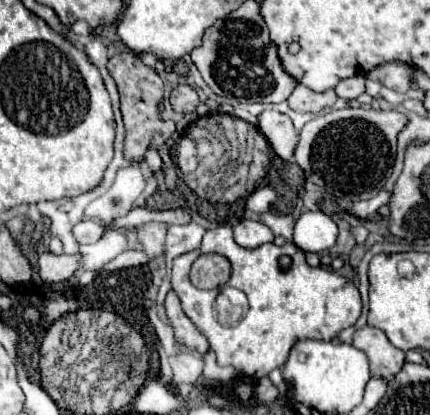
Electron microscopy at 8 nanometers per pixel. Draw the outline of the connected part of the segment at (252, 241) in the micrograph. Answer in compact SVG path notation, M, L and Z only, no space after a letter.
M241 220L235 228L235 242L243 248L259 248L261 244L273 242L273 232L263 224L263 222L255 222L255 220Z

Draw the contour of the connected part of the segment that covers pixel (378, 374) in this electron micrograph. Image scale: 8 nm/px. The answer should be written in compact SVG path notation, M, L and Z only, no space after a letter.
M363 326L353 334L353 346L363 350L369 358L371 374L375 378L391 378L405 362L405 352L389 344L387 336L379 328Z

